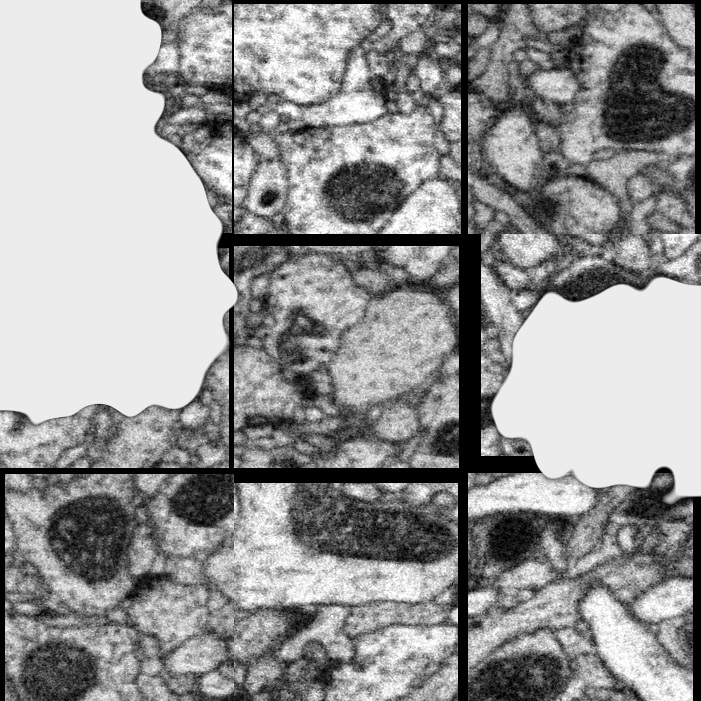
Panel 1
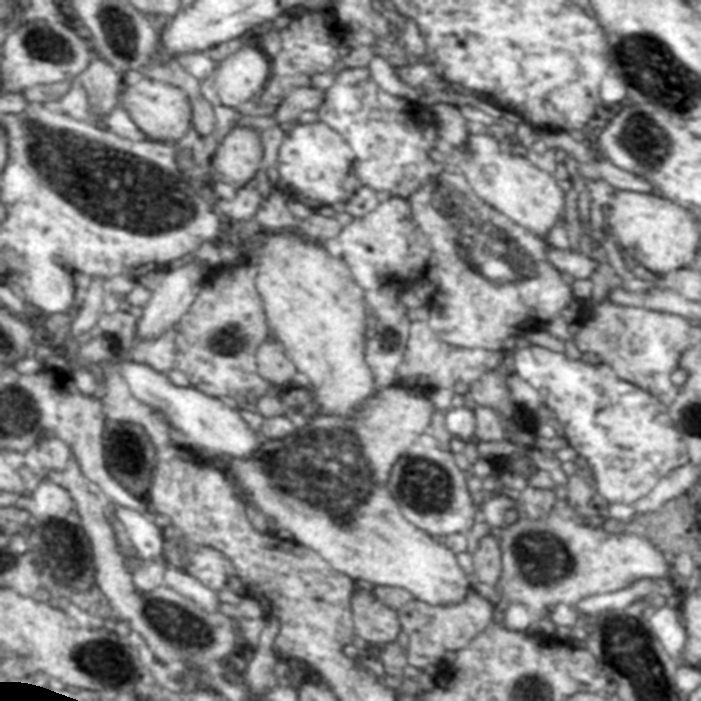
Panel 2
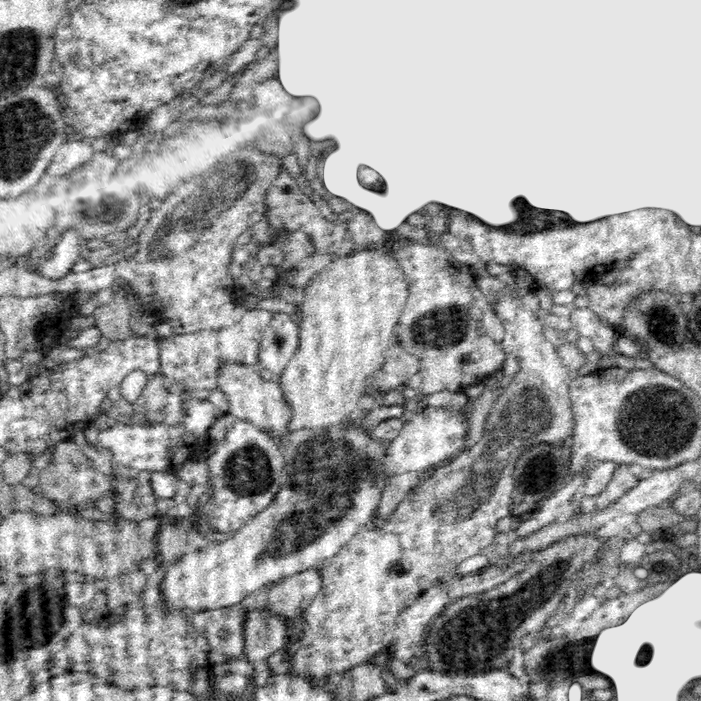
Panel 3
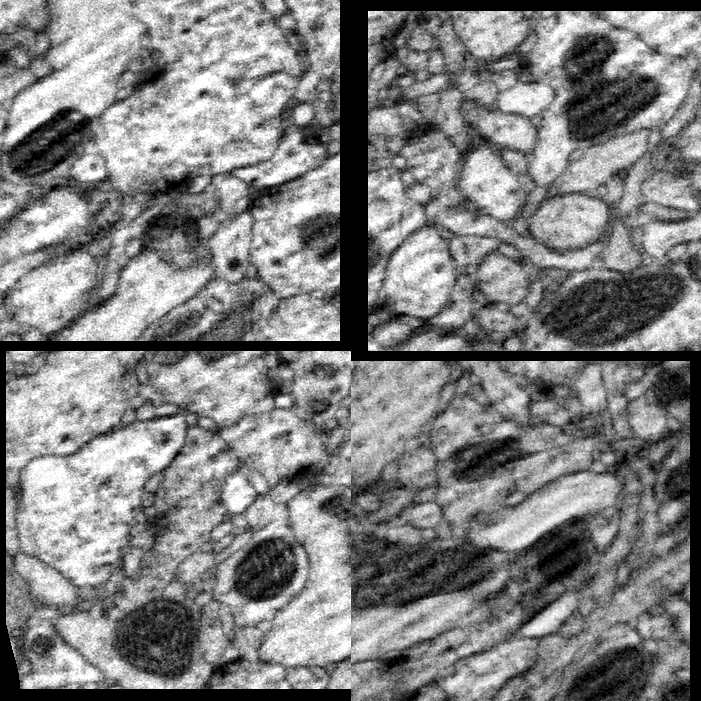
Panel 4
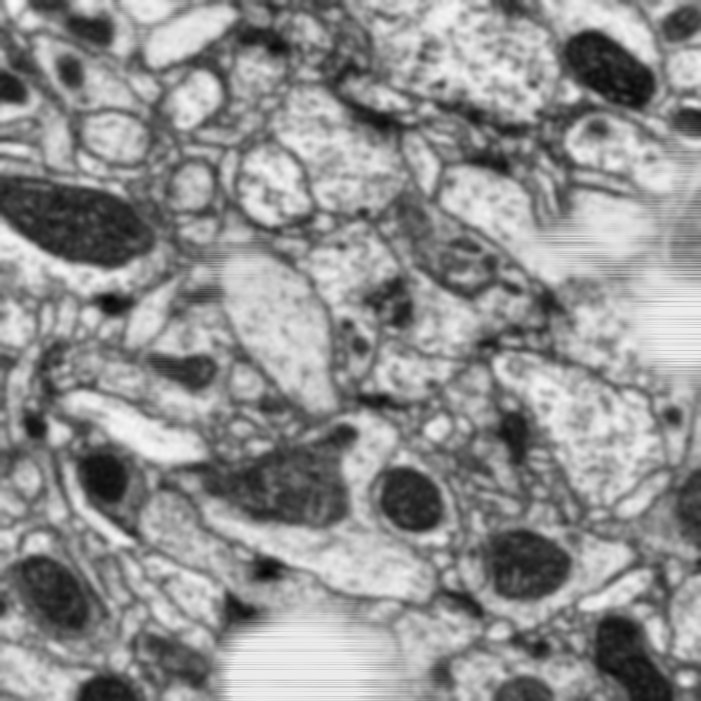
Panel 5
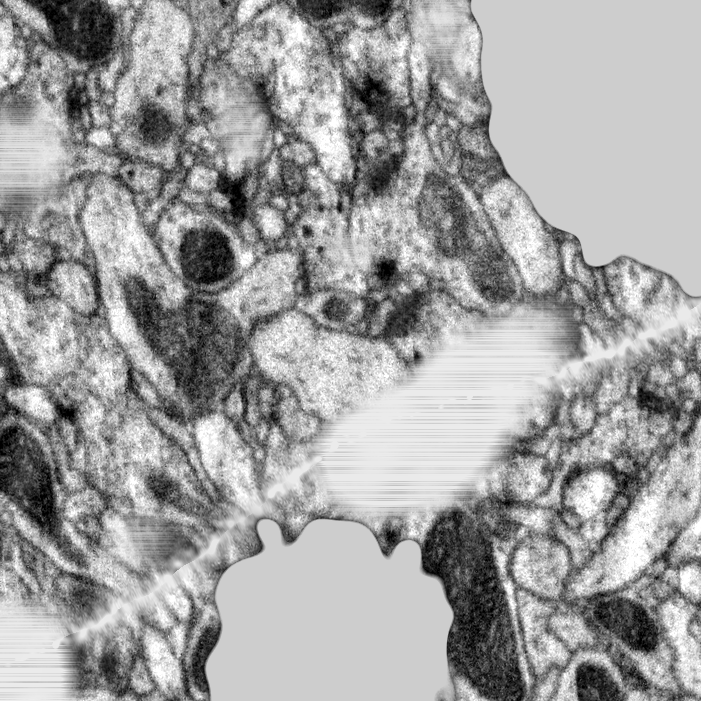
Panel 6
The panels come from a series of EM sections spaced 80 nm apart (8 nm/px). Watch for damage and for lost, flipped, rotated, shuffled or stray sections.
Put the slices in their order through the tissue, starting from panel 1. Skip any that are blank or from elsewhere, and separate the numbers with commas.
1, 4, 5, 2, 6, 3

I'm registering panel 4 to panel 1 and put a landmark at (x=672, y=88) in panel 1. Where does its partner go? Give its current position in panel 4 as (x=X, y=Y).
(x=624, y=75)

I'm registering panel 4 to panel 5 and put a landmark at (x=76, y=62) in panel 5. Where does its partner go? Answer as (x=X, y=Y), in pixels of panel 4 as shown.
(x=610, y=150)

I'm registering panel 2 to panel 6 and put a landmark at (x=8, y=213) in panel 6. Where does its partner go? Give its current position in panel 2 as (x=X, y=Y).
(x=432, y=686)

